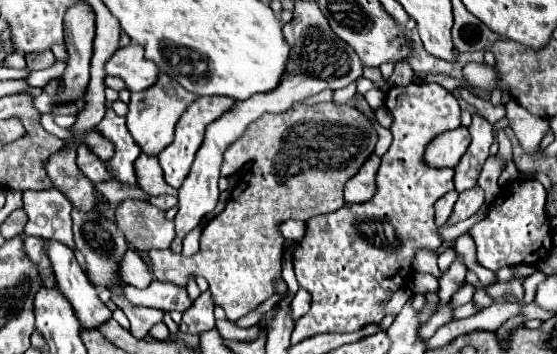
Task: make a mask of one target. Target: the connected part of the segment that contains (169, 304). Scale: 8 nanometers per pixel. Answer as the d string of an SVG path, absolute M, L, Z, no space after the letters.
M153 280L143 290L127 286L127 288L123 288L123 292L125 292L125 298L137 306L161 308L165 312L171 312L171 310L185 312L191 306L191 300L189 300L185 288L179 288L177 284L159 282L159 280Z

